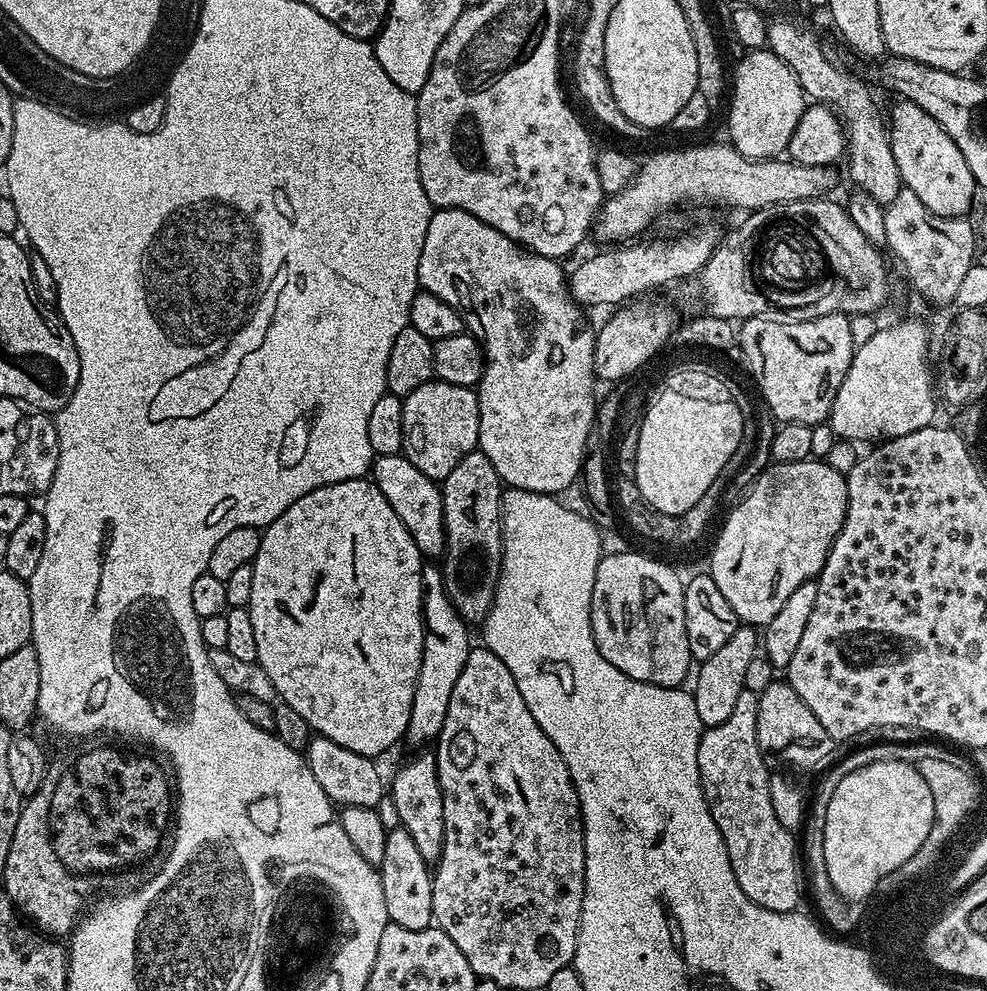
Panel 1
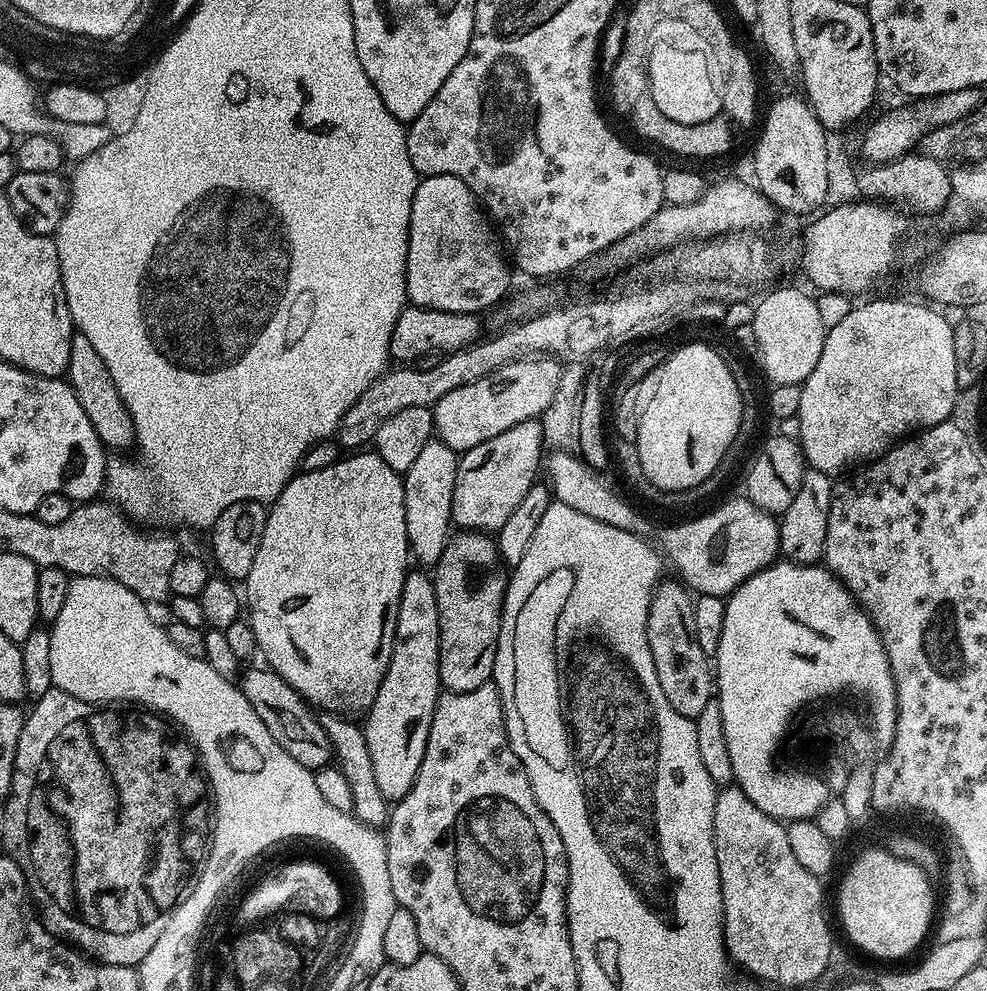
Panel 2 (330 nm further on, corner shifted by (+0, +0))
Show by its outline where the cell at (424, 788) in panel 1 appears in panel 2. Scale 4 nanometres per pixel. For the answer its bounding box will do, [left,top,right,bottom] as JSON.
[362,570,441,802]

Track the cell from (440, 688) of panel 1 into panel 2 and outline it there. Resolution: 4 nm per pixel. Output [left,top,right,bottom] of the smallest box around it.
[403,438,458,565]

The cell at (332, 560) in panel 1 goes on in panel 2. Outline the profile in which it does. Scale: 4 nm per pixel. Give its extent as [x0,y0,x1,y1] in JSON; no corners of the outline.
[246,450,410,718]

